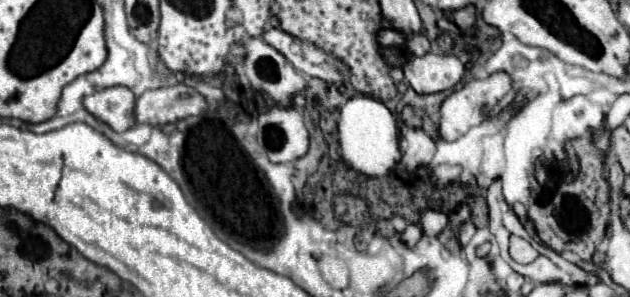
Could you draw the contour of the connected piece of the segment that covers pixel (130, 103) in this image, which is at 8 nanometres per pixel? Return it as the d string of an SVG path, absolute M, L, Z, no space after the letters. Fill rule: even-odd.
M113 86L97 90L91 96L83 98L83 108L89 110L97 120L105 122L115 132L125 132L135 124L133 118L135 96L125 86Z

